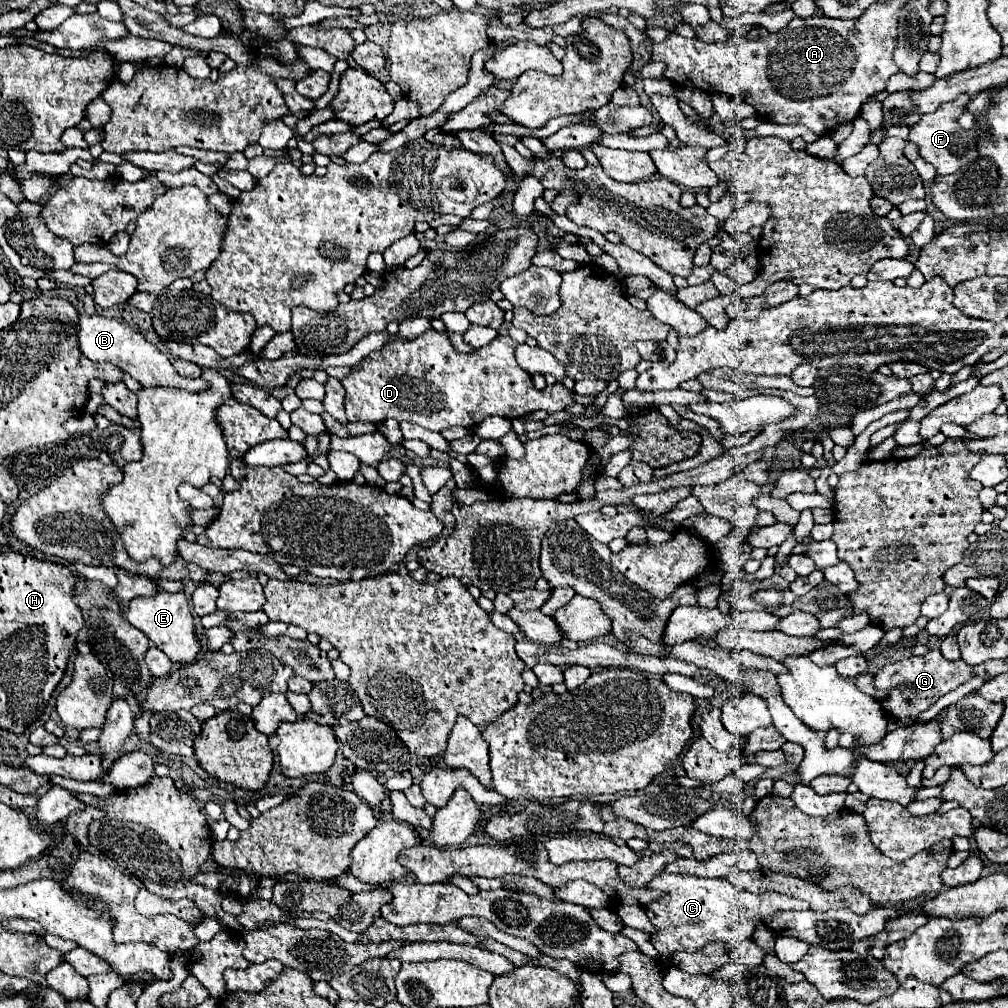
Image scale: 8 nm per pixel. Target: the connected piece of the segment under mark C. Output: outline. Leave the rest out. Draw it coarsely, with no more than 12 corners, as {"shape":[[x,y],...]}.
{"shape":[[661,872],[647,888],[663,958],[713,940],[741,942],[777,912],[785,894]]}

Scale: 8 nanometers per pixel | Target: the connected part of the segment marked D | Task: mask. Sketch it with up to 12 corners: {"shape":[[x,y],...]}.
{"shape":[[429,330],[341,380],[349,422],[473,428],[557,412],[499,334],[469,354]]}

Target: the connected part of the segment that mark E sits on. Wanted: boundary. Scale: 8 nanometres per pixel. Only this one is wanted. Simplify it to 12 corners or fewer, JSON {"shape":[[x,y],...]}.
{"shape":[[183,592],[133,598],[121,612],[175,664],[199,654]]}

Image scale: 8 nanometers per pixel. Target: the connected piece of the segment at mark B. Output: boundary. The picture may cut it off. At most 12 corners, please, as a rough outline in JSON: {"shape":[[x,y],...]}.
{"shape":[[81,314],[79,348],[141,386],[207,390],[129,324]]}

